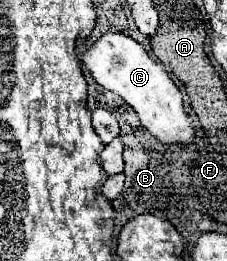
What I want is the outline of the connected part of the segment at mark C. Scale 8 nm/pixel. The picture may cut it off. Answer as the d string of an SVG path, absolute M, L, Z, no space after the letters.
M107 32L103 34L95 44L87 46L83 50L81 62L87 66L95 82L103 86L105 90L121 94L121 98L135 110L135 108L145 108L149 102L149 116L153 116L153 128L147 128L159 142L163 144L193 144L195 132L189 116L183 110L183 94L167 74L167 70L157 64L147 50L137 44L131 36L123 36L121 32Z

